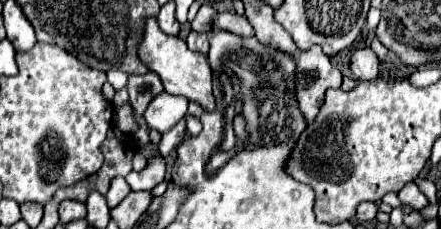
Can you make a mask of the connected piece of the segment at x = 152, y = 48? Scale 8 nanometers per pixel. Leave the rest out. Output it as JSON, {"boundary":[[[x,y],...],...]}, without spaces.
{"boundary":[[[147,19],[147,23],[145,23],[145,35],[143,35],[143,41],[139,45],[139,57],[151,71],[155,71],[161,77],[167,93],[183,95],[189,101],[199,103],[205,111],[215,109],[215,97],[213,97],[213,85],[211,85],[213,73],[209,71],[207,57],[197,53],[197,51],[191,51],[181,37],[165,35],[159,29],[157,19]]]}

